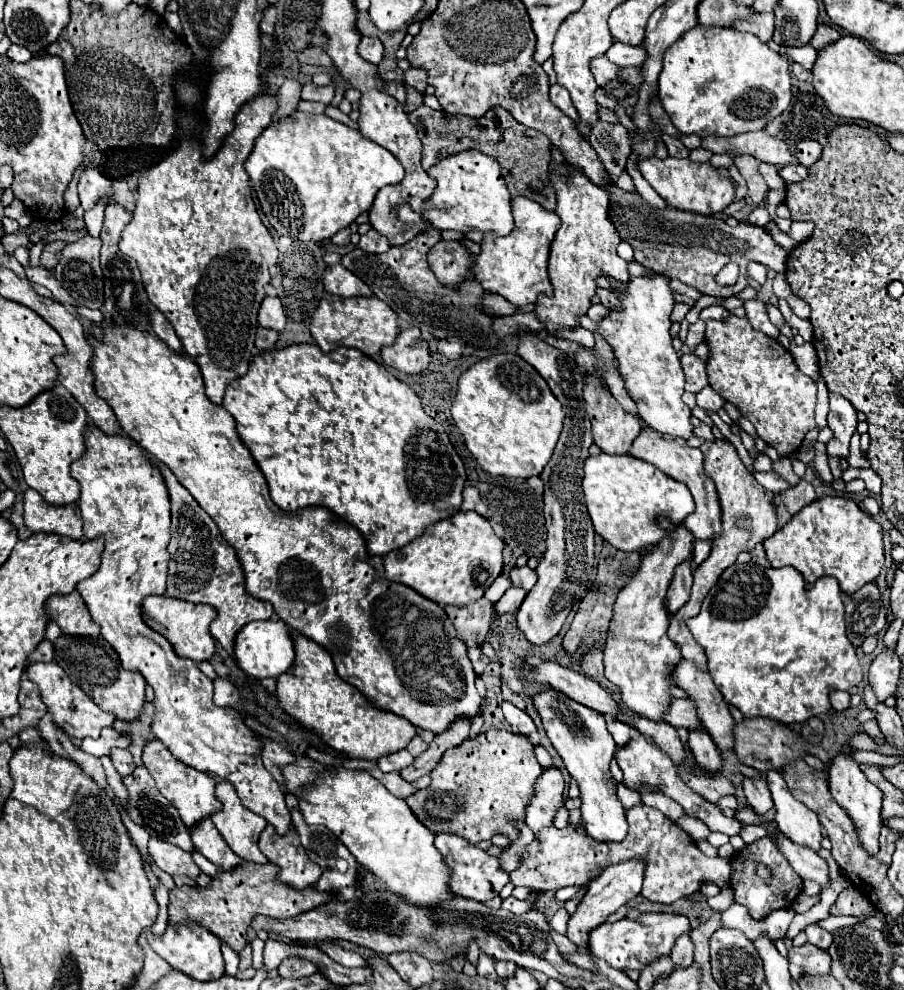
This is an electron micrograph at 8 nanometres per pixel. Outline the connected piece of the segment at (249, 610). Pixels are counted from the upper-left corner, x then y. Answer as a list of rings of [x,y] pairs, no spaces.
[[[155,462],[165,478],[171,496],[171,542],[167,546],[169,558],[169,578],[167,578],[167,596],[175,596],[187,602],[203,602],[217,610],[217,618],[209,626],[211,636],[233,656],[233,644],[237,632],[249,624],[251,620],[271,618],[273,606],[269,602],[255,600],[245,590],[245,574],[237,560],[237,554],[227,542],[221,538],[219,528],[209,518],[207,512],[191,498],[191,494],[179,484],[175,474],[167,470],[167,466]]]

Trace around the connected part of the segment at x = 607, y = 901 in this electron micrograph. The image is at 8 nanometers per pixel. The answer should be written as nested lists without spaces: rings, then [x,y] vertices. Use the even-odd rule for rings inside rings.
[[[631,860],[631,862],[621,862],[615,866],[609,866],[599,874],[599,878],[593,878],[589,882],[589,888],[583,896],[583,902],[579,904],[577,912],[569,918],[567,922],[567,938],[577,946],[577,948],[589,948],[589,932],[603,924],[609,914],[613,914],[617,908],[625,906],[629,900],[639,896],[641,892],[641,882],[643,882],[643,860]]]

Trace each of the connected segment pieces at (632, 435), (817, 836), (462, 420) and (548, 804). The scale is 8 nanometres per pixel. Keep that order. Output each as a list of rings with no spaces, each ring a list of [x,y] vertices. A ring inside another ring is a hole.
[[[583,374],[585,378],[585,388],[583,388],[583,398],[585,398],[585,410],[591,418],[593,424],[593,438],[595,444],[607,452],[607,454],[627,454],[631,442],[637,438],[637,434],[641,432],[641,422],[635,414],[625,412],[621,408],[621,404],[611,396],[611,392],[607,390],[605,382],[597,376],[597,374]]]
[[[769,770],[765,774],[773,806],[775,806],[775,824],[777,828],[791,838],[795,844],[807,846],[811,850],[821,848],[821,824],[819,818],[815,818],[815,812],[809,810],[805,804],[795,800],[783,782],[781,774],[777,770]]]
[[[497,354],[463,372],[451,416],[477,464],[493,476],[509,478],[531,478],[543,472],[565,418],[547,382],[517,354]]]
[[[555,766],[543,768],[541,776],[535,782],[535,794],[525,810],[525,824],[533,832],[539,832],[541,828],[553,824],[553,816],[563,804],[563,792],[565,780],[561,770]]]

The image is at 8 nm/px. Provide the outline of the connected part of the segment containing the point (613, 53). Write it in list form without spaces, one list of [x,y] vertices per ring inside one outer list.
[[[615,42],[607,54],[605,54],[611,62],[619,64],[619,66],[643,66],[645,58],[647,58],[647,50],[645,46],[623,46],[621,42]]]

